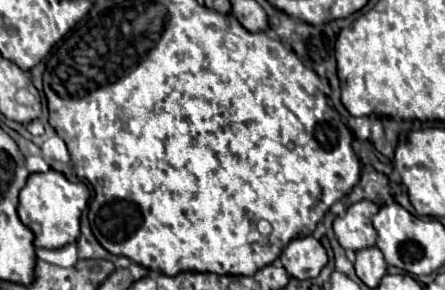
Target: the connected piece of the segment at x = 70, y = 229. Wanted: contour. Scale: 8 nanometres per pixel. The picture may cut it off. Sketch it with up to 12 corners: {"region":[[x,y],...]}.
{"region":[[33,173],[19,217],[35,247],[59,249],[79,237],[85,183]]}

